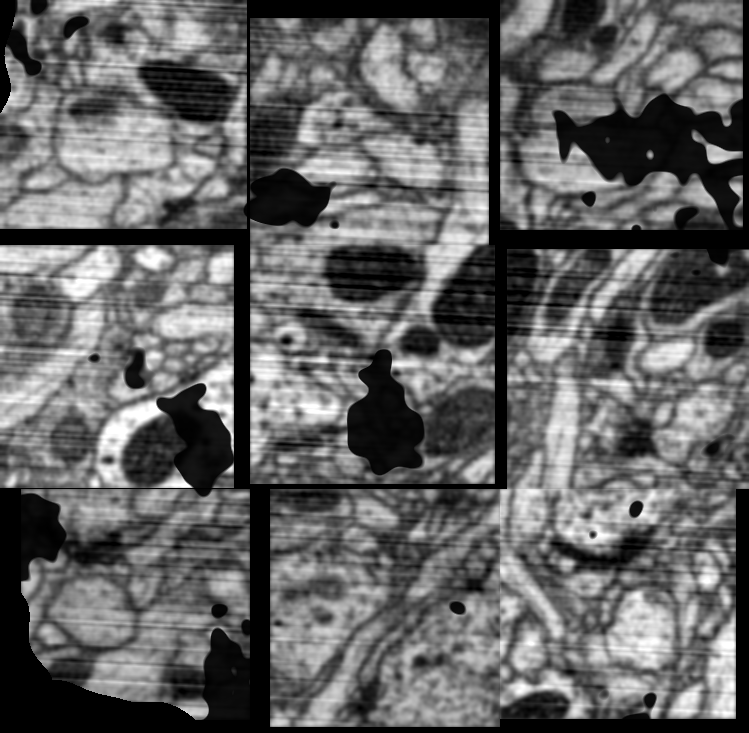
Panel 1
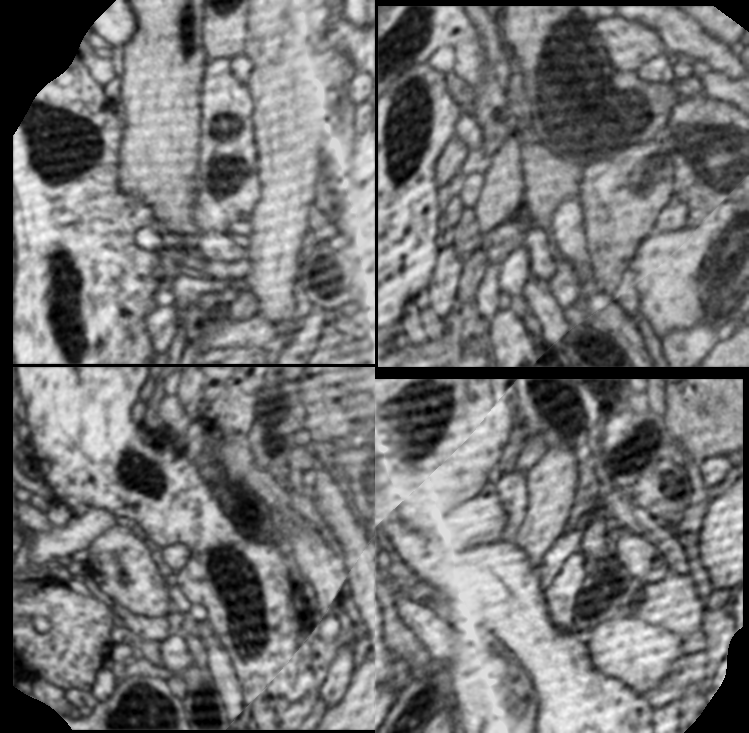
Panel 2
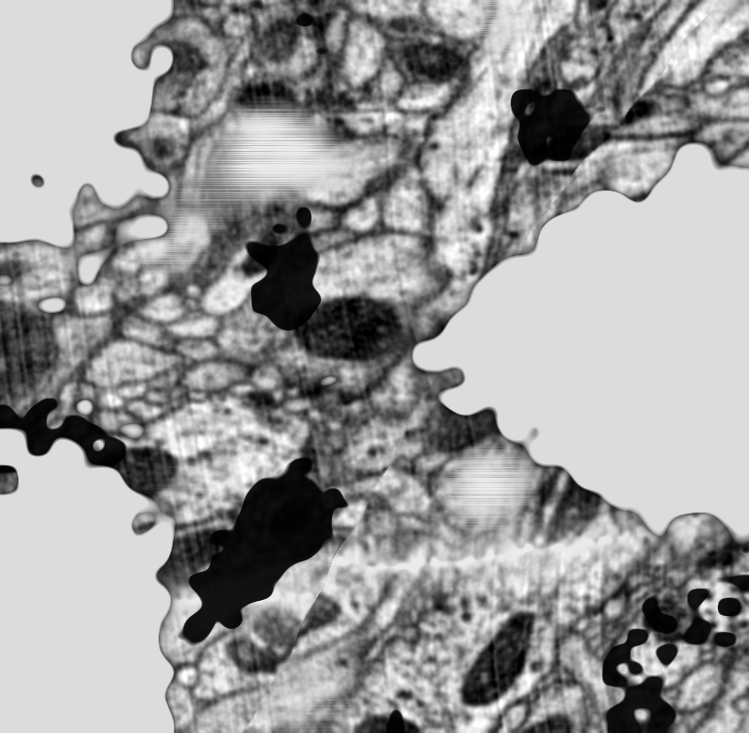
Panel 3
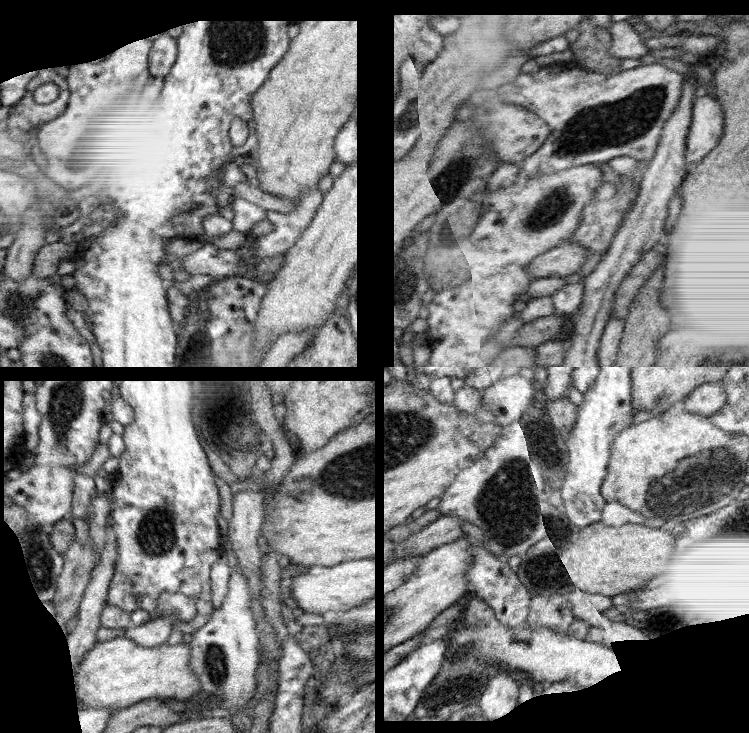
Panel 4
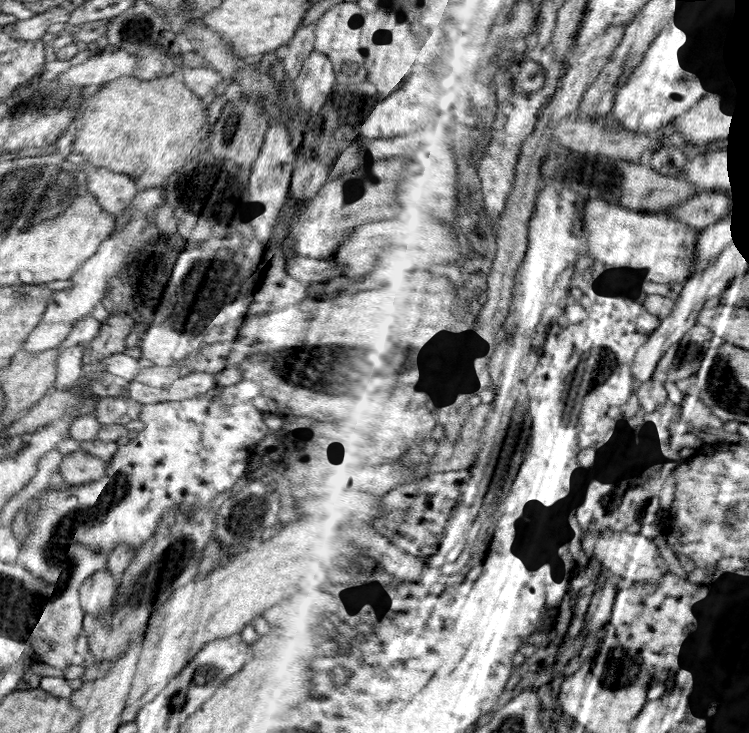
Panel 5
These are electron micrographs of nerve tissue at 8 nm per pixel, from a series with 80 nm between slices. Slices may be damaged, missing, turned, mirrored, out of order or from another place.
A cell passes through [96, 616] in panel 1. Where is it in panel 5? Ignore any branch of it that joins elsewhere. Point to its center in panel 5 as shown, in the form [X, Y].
[30, 719]

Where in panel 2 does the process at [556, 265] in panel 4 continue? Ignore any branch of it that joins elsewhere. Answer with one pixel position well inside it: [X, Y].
[449, 162]

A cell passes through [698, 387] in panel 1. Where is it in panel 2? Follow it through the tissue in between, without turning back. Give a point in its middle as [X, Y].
[127, 575]

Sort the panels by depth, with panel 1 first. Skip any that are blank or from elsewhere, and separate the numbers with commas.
1, 3, 2, 5, 4

